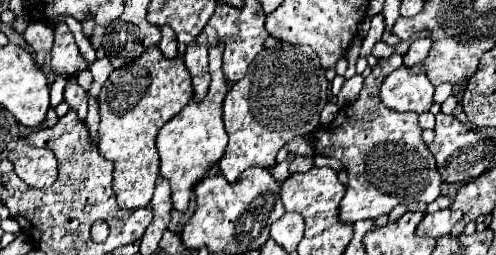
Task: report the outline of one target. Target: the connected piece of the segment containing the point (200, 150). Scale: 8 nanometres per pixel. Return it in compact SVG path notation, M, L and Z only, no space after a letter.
M214 44L210 46L210 88L204 100L190 100L180 114L176 114L172 120L168 120L156 138L156 148L160 154L160 176L168 178L170 188L172 188L172 202L174 208L184 212L188 208L190 200L190 190L192 186L206 174L210 166L214 166L226 148L228 136L224 130L222 122L222 102L230 90L230 82L224 76L222 70L222 52L224 46Z

